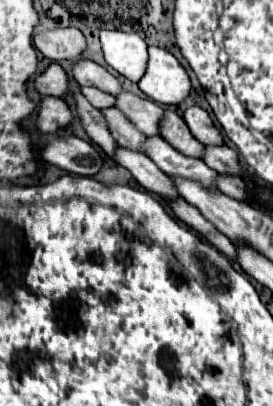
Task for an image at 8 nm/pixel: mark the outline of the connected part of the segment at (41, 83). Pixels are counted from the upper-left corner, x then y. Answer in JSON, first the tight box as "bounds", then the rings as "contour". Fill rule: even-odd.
{"bounds":[35,63,69,97],"contour":[[[49,63],[45,71],[37,73],[37,77],[35,77],[35,89],[37,89],[41,95],[63,97],[65,93],[69,93],[67,73],[65,73],[57,63]]]}

